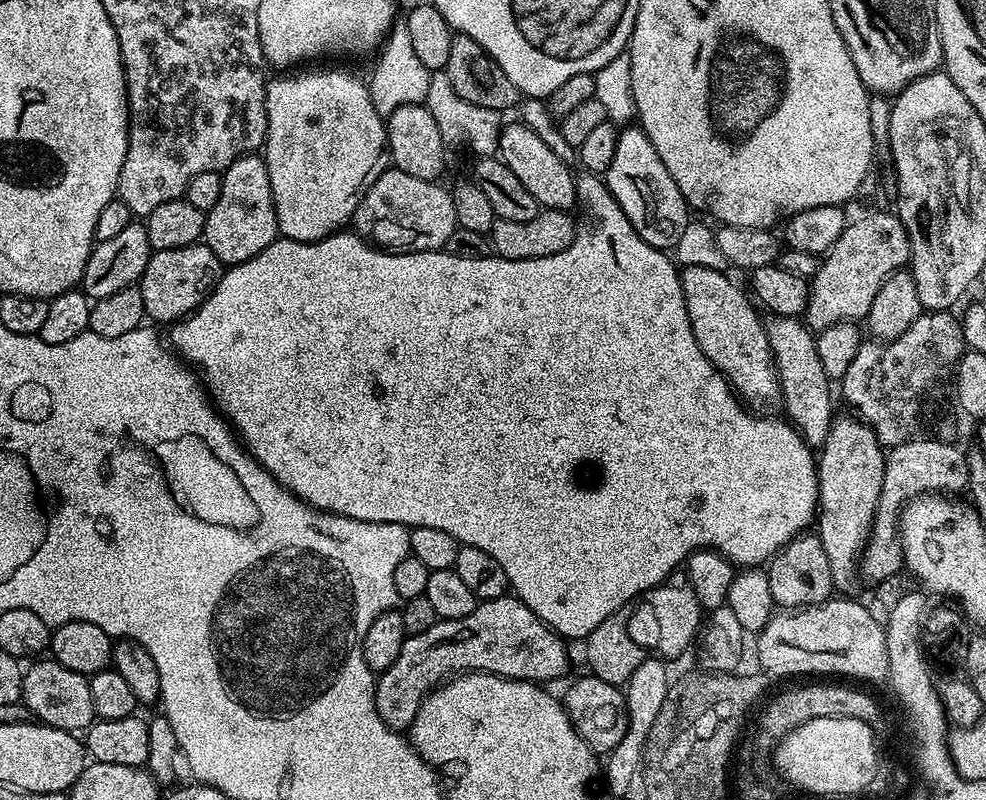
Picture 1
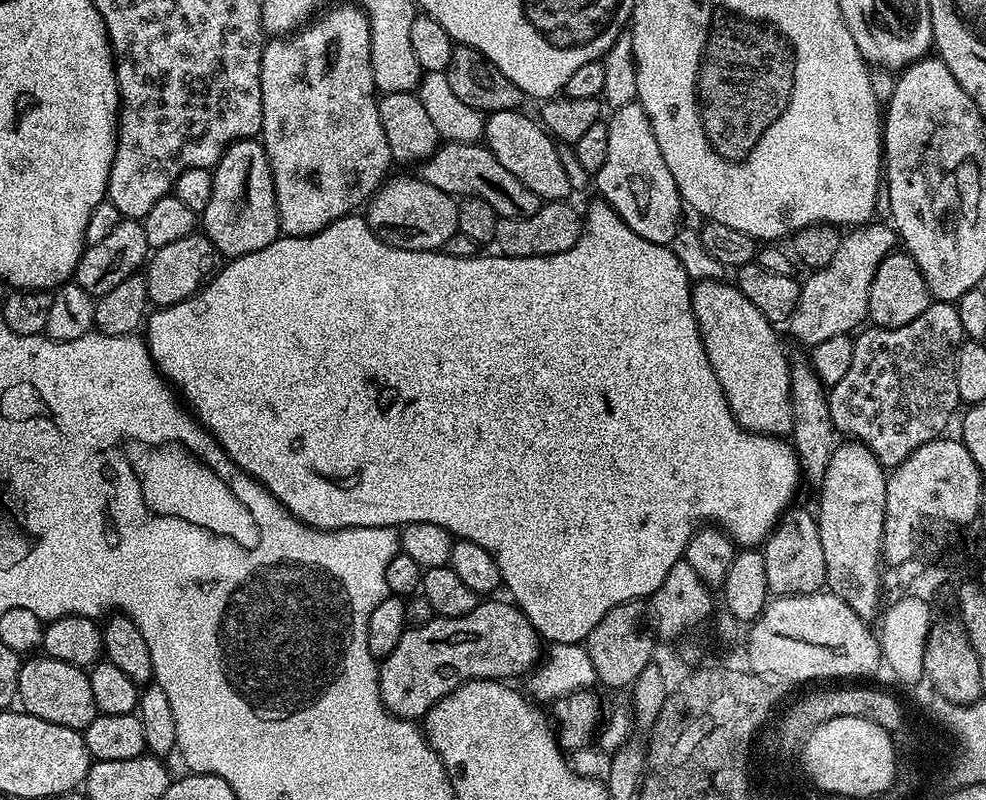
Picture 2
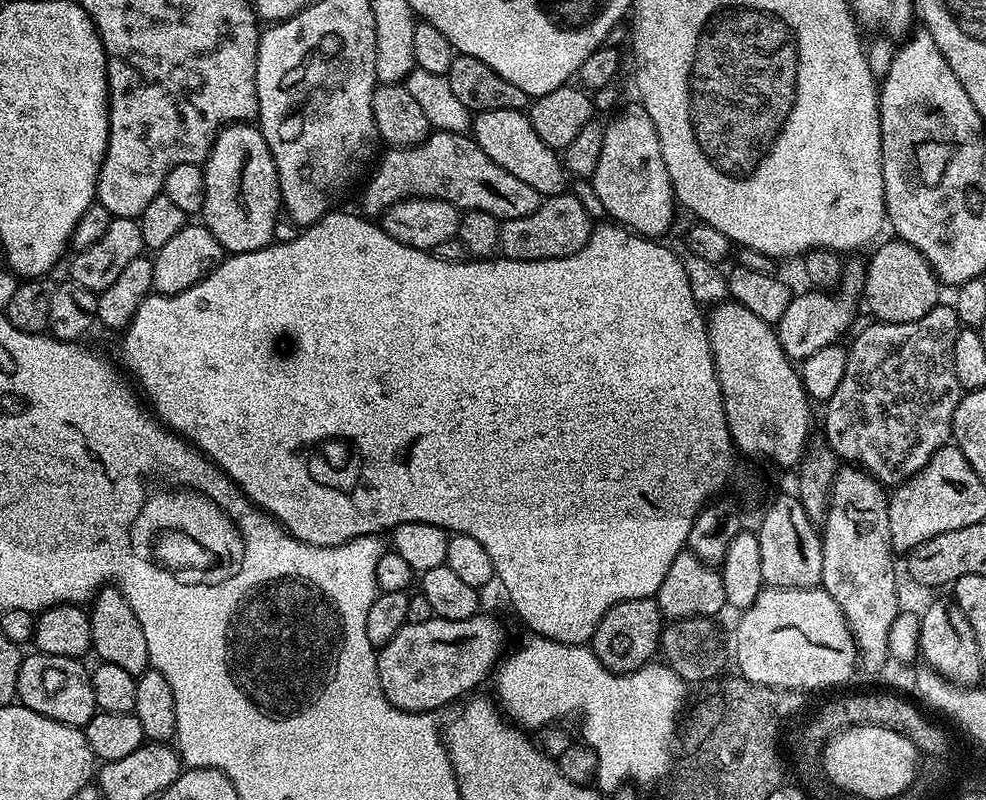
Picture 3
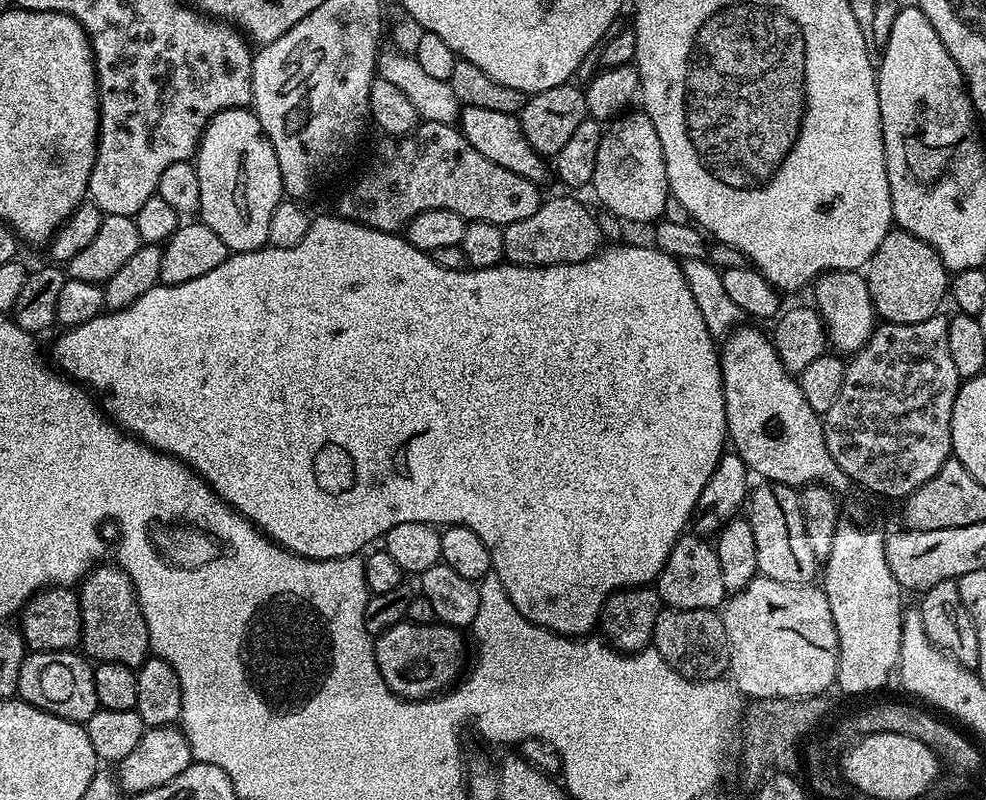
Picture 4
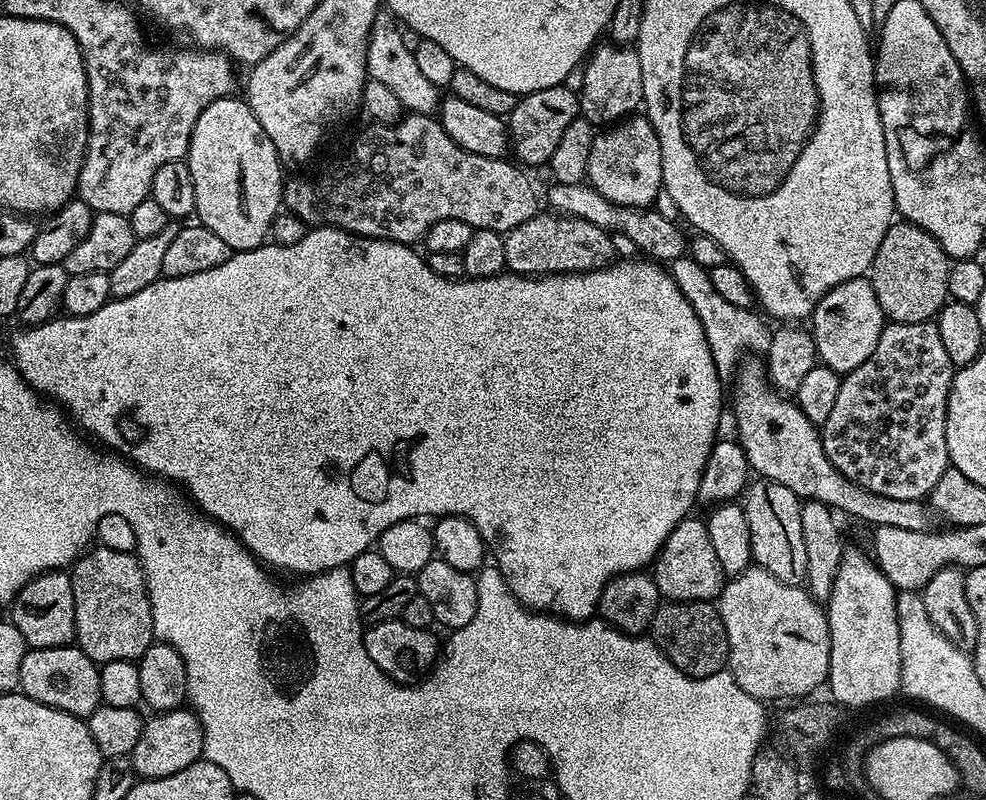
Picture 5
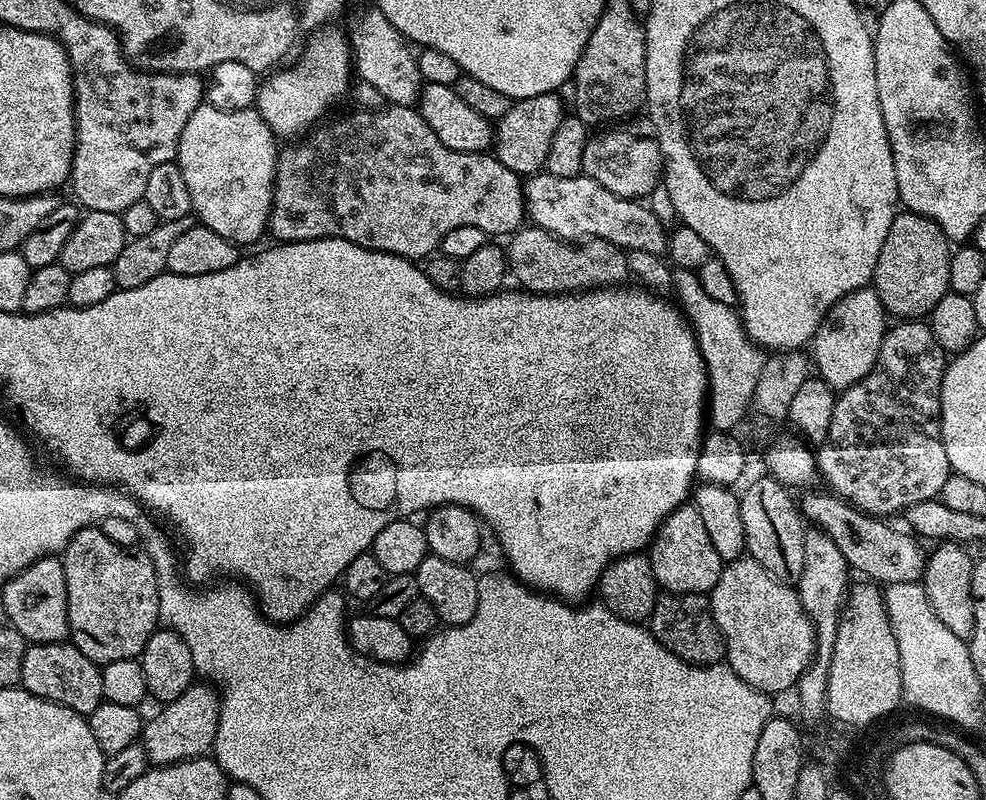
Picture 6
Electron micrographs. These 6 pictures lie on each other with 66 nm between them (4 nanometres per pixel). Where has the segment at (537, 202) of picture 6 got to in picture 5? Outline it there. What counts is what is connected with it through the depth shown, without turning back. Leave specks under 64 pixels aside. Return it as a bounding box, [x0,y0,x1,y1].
[547,182,688,266]

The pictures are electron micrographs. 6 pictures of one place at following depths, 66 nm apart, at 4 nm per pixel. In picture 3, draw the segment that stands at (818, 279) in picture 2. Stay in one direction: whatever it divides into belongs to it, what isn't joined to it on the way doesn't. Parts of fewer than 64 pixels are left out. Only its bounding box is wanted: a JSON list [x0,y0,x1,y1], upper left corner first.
[775,264,864,362]

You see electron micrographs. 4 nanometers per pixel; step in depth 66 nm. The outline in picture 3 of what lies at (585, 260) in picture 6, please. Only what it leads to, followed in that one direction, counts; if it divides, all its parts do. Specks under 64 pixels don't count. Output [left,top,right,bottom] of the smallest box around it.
[498,196,594,260]

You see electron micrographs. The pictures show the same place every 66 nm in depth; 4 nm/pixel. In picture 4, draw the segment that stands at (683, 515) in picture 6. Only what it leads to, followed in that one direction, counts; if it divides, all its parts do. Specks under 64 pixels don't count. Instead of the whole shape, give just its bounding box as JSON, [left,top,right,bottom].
[654,534,726,610]

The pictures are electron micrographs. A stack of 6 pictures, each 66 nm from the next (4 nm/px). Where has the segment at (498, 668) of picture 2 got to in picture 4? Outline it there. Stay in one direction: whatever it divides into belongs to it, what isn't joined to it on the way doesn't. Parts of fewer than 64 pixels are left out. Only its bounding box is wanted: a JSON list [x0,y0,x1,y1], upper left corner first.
[375,622,465,700]

